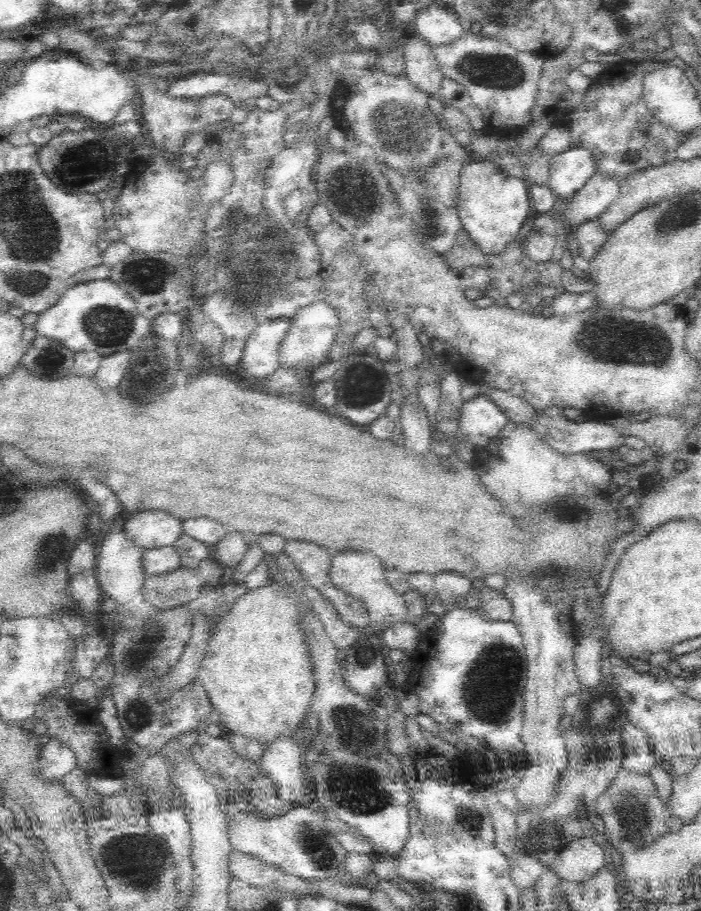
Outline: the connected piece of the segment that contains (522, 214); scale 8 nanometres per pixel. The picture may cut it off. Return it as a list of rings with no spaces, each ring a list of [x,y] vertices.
[[[492,160],[470,161],[462,168],[457,210],[462,228],[484,254],[500,254],[531,217],[529,182],[508,176]]]

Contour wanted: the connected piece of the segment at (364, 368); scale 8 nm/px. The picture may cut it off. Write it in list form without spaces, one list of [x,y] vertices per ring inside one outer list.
[[[371,352],[344,356],[341,361],[342,364],[332,376],[337,401],[332,412],[349,423],[364,427],[386,413],[391,393],[396,387],[388,380],[383,362]]]

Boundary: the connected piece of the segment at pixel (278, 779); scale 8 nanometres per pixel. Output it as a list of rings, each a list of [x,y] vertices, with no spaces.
[[[281,736],[265,744],[262,758],[257,762],[258,767],[260,767],[259,773],[268,777],[274,783],[276,795],[288,806],[298,804],[302,800],[302,796],[306,796],[309,792],[306,782],[310,778],[304,765],[304,754],[300,752],[300,748],[302,746],[298,744],[297,736]]]

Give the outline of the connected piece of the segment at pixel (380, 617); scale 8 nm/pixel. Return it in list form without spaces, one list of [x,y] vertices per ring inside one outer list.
[[[358,550],[335,552],[330,558],[328,577],[334,587],[351,594],[356,599],[359,598],[364,603],[366,610],[370,612],[371,622],[378,626],[378,630],[386,630],[400,622],[410,623],[408,607],[402,595],[396,593],[388,584],[384,565],[374,553]]]

